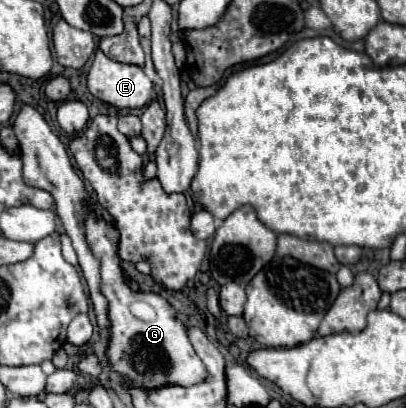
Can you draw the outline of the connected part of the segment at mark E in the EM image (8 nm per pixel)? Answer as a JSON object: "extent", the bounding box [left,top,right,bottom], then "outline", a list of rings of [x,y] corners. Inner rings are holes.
{"extent":[88,50,154,110],"outline":[[[96,50],[94,62],[90,66],[90,72],[88,72],[88,90],[98,100],[102,100],[102,102],[106,102],[106,104],[110,104],[114,108],[120,108],[120,110],[138,110],[138,108],[144,108],[152,100],[152,94],[154,94],[154,86],[152,86],[150,78],[144,74],[142,68],[110,60],[110,58],[104,56],[102,50]]]}

